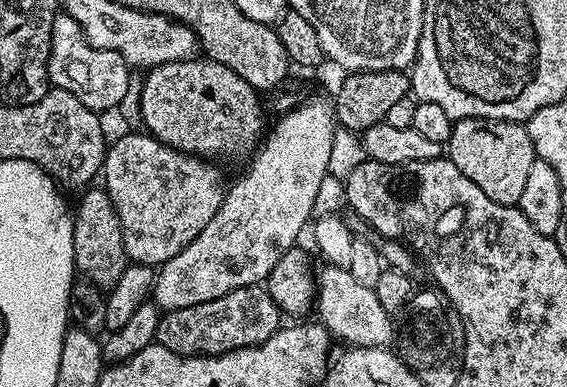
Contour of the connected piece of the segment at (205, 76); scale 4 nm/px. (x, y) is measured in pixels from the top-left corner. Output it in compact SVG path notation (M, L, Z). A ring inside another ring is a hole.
M190 59L163 63L144 74L145 82L140 82L141 88L141 118L140 124L152 136L173 149L182 149L194 157L218 159L217 157L245 157L258 148L263 134L266 132L265 113L261 110L258 90L247 83L231 67L218 61L208 59Z

